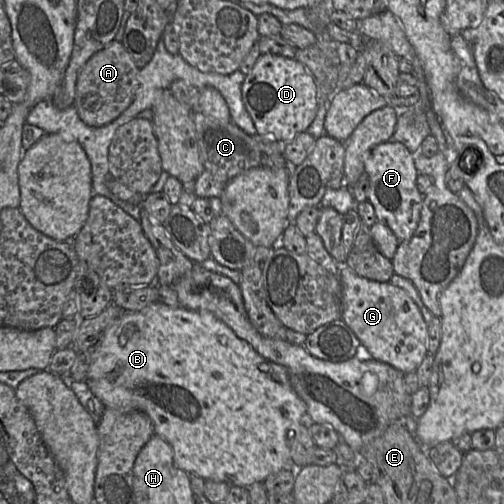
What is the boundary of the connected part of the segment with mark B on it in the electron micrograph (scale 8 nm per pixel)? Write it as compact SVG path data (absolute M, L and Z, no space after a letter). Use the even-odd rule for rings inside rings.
M153 302L140 311L125 311L104 331L101 339L92 348L91 363L85 382L93 394L106 408L124 413L137 410L147 414L153 422L154 434L171 445L174 464L179 469L188 474L196 474L205 480L222 481L231 486L247 488L255 482L264 482L269 475L292 466L287 433L293 424L307 420L305 403L294 391L284 367L262 357L213 313L206 310L189 310L184 307L172 308L161 302Z

